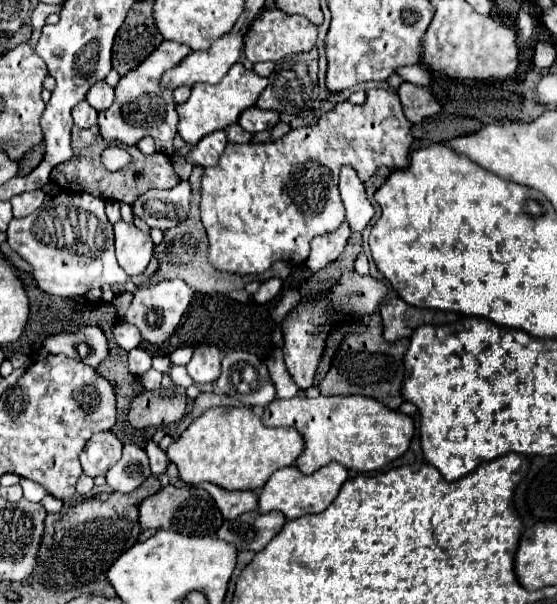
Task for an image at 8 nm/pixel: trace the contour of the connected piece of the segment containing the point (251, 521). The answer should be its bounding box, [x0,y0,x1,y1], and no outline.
[218,510,286,552]

